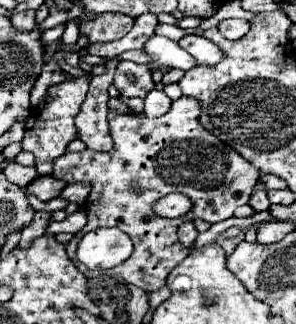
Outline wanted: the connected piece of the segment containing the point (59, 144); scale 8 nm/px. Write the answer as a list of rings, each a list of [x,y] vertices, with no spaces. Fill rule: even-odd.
[[[81,76],[75,78],[73,82],[65,80],[53,88],[49,88],[47,96],[43,98],[43,102],[39,102],[39,106],[33,110],[33,114],[27,118],[27,126],[25,126],[25,138],[21,142],[23,150],[29,150],[35,154],[35,168],[41,176],[49,176],[53,172],[53,160],[61,154],[65,154],[65,146],[77,138],[77,130],[75,130],[75,116],[79,112],[81,102],[85,100],[87,94],[87,84],[89,78]]]

